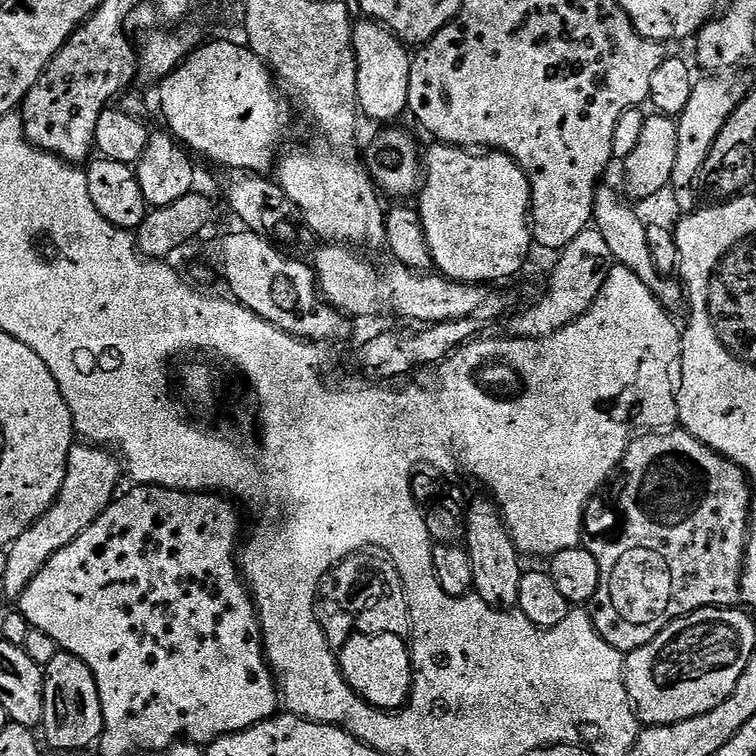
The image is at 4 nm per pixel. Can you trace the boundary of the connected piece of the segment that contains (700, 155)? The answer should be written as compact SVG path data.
M710 74L708 78L700 77L693 83L691 96L686 104L686 110L677 117L678 149L674 160L674 172L671 175L670 190L674 192L674 200L680 212L687 214L695 211L696 182L701 177L703 164L711 152L711 148L720 134L723 126L737 106L745 99L750 89L749 82L738 78L736 74Z

